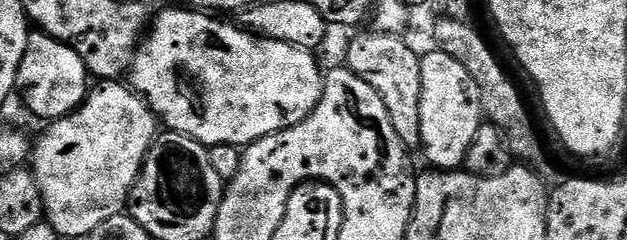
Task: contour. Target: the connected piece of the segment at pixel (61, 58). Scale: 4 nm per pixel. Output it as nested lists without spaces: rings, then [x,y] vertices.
[[[31,31],[17,74],[17,93],[36,116],[51,122],[77,110],[90,91],[90,73],[78,52],[41,31]]]

